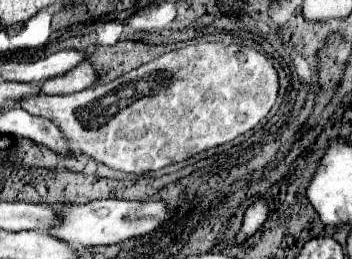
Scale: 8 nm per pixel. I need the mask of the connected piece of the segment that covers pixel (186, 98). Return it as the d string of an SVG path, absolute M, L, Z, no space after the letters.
M194 44L154 58L120 78L68 96L28 96L20 106L32 116L52 120L82 154L108 168L128 174L148 174L192 158L208 148L222 146L252 130L278 98L278 72L260 52L238 44Z

